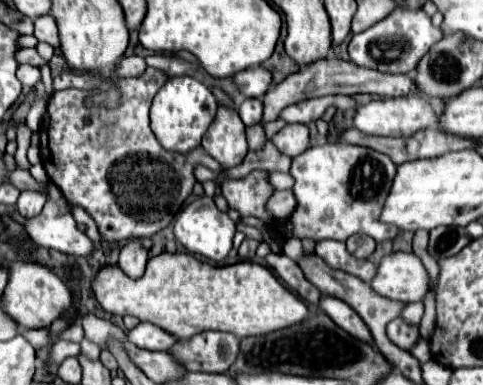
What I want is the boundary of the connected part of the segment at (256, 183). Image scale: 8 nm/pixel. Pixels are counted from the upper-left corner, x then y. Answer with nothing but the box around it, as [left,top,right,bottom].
[222,171,276,229]

